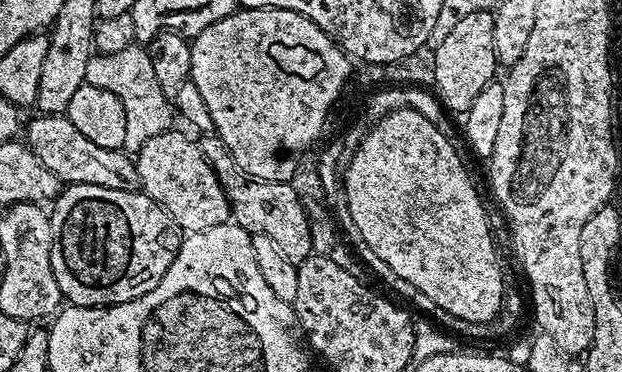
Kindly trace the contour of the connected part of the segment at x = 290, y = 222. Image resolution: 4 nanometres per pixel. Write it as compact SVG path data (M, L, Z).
M216 134L202 135L199 143L201 153L215 170L229 199L232 208L232 223L239 225L240 228L245 228L250 234L266 236L279 242L279 250L283 250L283 254L292 264L301 264L308 256L314 255L309 219L305 213L302 197L300 195L297 197L292 183L280 180L247 179L246 173L241 171L235 158L227 150L227 146Z

